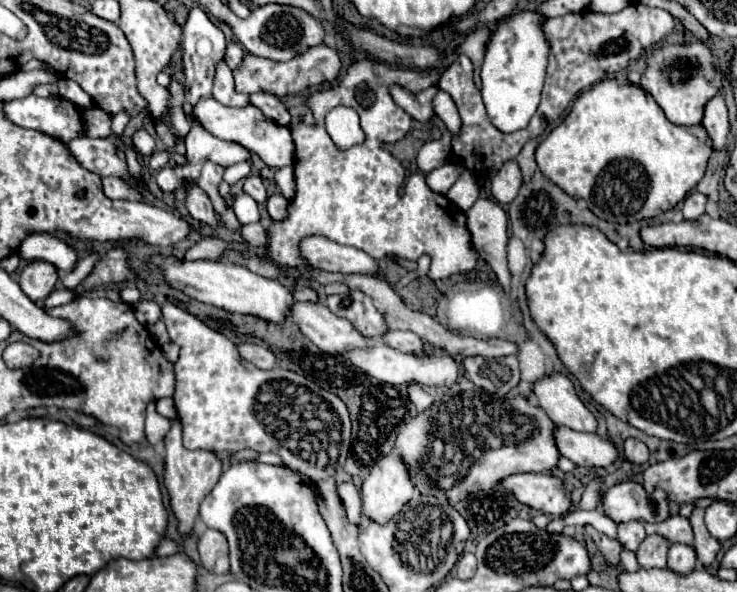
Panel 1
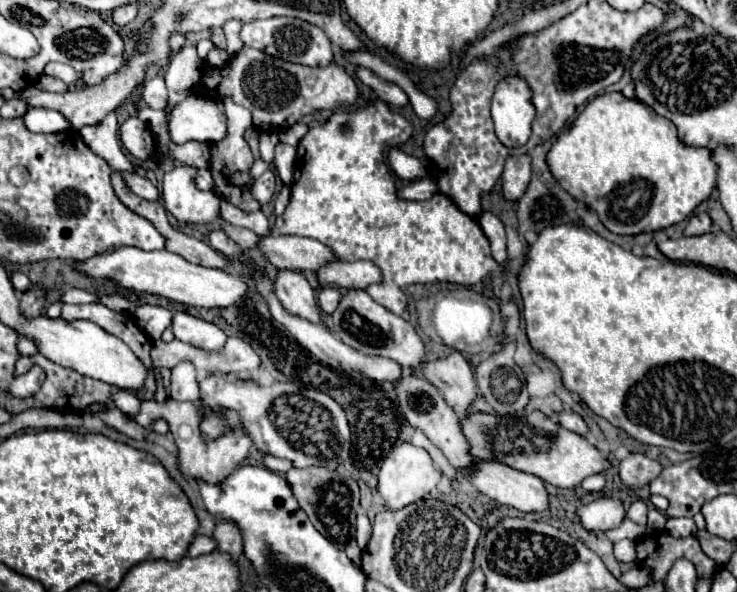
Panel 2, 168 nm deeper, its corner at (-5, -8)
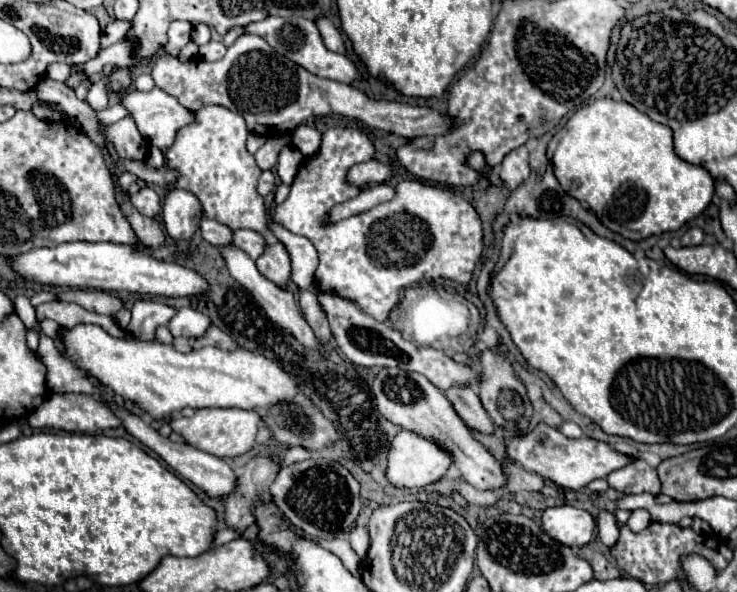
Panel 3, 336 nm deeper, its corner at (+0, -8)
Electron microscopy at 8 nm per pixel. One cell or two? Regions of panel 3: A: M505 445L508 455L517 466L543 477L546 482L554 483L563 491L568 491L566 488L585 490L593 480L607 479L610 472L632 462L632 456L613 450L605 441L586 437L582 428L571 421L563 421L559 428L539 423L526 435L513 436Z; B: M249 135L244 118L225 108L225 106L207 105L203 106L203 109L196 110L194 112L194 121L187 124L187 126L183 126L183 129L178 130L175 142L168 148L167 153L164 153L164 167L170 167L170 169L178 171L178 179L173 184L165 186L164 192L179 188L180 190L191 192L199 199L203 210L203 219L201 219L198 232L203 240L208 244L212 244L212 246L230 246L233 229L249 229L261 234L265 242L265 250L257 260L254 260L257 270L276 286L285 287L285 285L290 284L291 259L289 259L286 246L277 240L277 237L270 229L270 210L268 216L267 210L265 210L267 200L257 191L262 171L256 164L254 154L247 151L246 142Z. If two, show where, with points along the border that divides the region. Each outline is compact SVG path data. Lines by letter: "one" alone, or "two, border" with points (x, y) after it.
A: two, border (557, 429), (568, 437), (578, 438), (584, 436)
B: two, border (203, 217), (216, 219), (232, 229)

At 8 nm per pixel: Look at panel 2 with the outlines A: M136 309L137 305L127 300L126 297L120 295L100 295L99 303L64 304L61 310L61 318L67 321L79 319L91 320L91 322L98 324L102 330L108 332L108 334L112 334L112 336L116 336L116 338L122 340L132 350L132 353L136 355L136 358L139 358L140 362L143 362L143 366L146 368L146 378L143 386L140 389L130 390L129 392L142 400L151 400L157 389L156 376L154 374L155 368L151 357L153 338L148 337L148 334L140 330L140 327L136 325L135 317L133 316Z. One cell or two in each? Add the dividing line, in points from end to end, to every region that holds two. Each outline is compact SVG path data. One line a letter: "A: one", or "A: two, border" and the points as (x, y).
A: two, border (98, 303), (103, 303), (116, 311), (129, 312), (132, 315)

